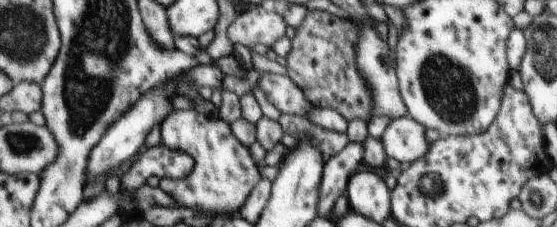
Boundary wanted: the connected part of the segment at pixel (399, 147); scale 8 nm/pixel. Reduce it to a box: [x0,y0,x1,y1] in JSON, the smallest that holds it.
[381,115,429,165]

